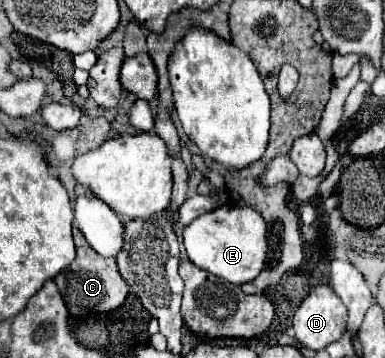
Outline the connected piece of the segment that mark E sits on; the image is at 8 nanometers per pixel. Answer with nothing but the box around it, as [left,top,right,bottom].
[184,205,274,285]

